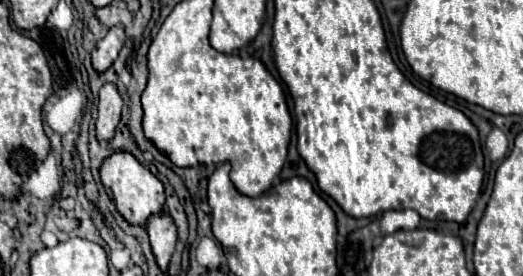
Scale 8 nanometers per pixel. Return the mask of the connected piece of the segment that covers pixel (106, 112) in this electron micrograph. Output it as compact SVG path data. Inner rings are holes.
M106 83L100 89L98 97L98 119L96 119L96 139L100 143L108 143L114 137L114 131L120 123L120 109L122 109L122 97L116 91L114 85Z

